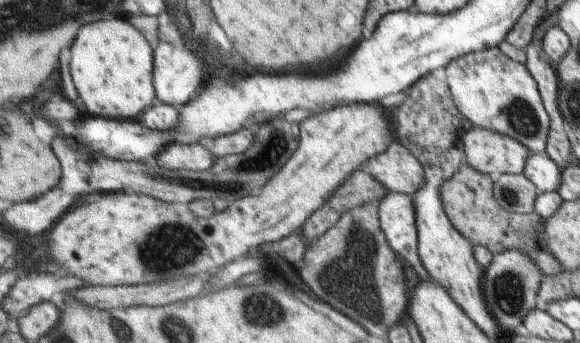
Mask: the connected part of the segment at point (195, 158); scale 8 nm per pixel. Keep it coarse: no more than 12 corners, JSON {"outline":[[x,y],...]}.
{"outline":[[174,142],[156,156],[162,168],[204,171],[218,159],[202,146]]}

